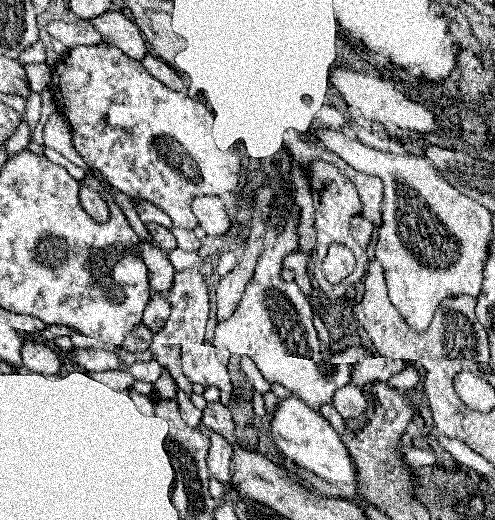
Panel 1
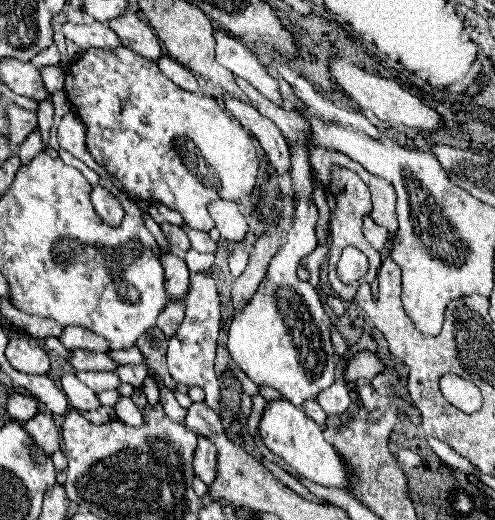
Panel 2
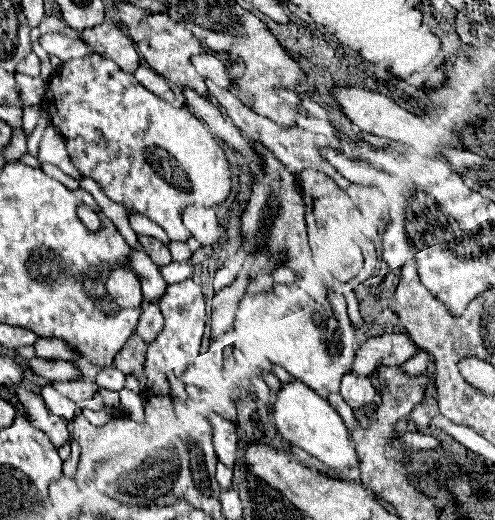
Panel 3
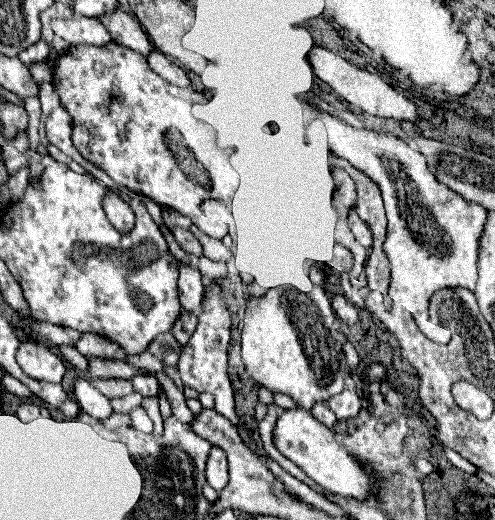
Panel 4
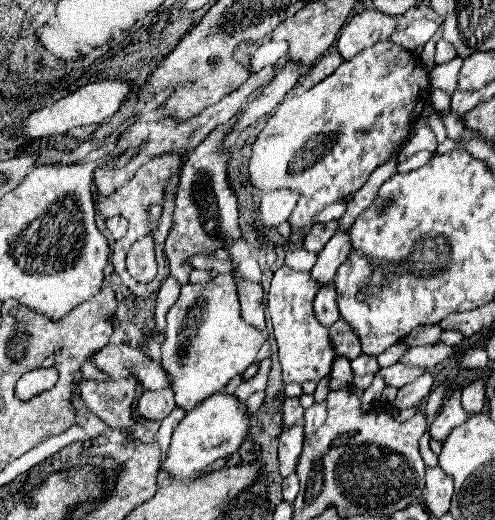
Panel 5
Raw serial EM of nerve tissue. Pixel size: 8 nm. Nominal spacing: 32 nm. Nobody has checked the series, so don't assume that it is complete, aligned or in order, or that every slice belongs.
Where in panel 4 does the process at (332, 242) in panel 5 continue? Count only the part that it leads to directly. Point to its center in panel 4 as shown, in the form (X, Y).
(191, 285)

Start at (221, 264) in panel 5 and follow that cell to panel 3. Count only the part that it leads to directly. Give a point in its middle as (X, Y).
(287, 277)

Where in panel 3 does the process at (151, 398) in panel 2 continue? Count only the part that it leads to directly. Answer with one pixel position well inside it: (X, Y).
(158, 385)

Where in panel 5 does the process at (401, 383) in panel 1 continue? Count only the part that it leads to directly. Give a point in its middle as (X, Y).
(89, 372)

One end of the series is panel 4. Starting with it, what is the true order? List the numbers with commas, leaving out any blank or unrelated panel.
4, 2, 1, 3, 5

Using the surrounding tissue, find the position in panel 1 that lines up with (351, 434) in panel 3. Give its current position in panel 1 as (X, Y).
(345, 447)

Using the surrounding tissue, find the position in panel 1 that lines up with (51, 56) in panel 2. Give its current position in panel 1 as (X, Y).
(37, 55)

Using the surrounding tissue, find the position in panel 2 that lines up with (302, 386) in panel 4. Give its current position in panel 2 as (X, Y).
(290, 380)

